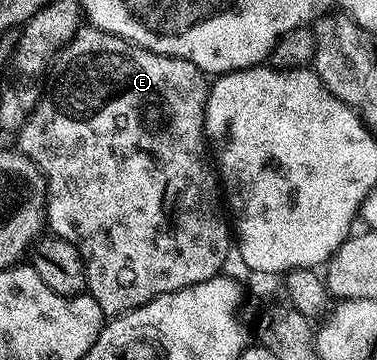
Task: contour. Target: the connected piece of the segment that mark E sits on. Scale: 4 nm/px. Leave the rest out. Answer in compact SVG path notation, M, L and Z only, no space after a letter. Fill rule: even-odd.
M84 25L55 56L49 68L49 86L44 90L39 104L35 106L25 125L17 132L17 150L23 154L24 159L32 159L47 178L46 226L50 230L52 227L55 230L52 232L58 238L69 241L81 253L85 265L87 291L95 298L97 305L101 305L104 316L124 315L126 311L137 309L150 299L156 299L158 295L173 293L177 289L185 289L201 281L209 281L223 270L225 253L233 245L233 235L229 230L229 219L221 202L221 187L209 162L209 147L205 142L203 122L208 90L208 76L199 71L191 60L158 55L149 49L138 47L136 43L130 43L120 35L110 35L90 25Z

